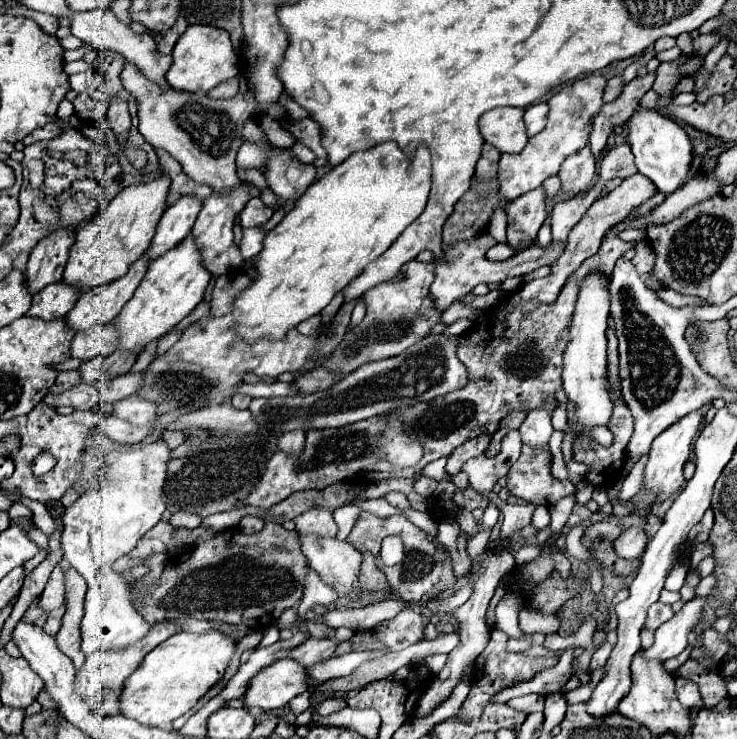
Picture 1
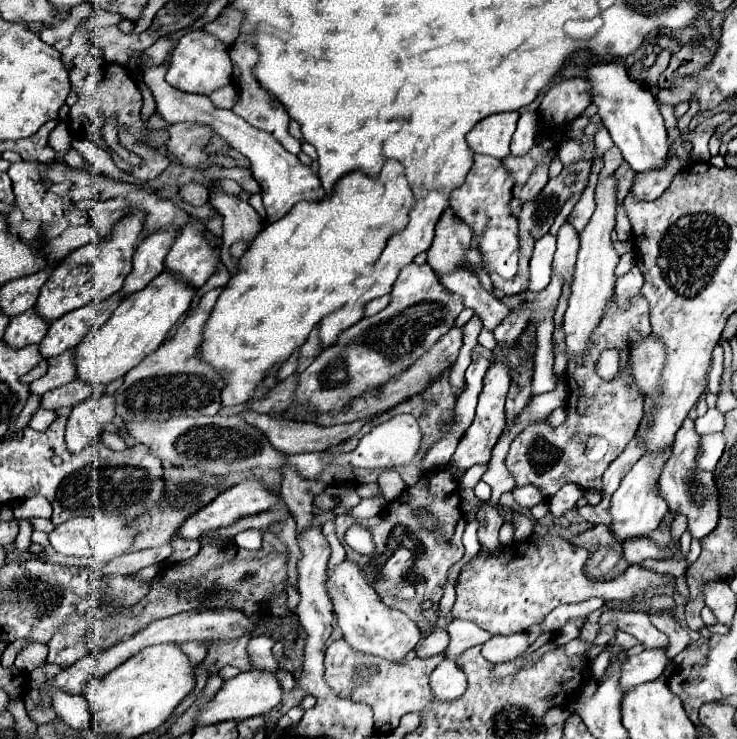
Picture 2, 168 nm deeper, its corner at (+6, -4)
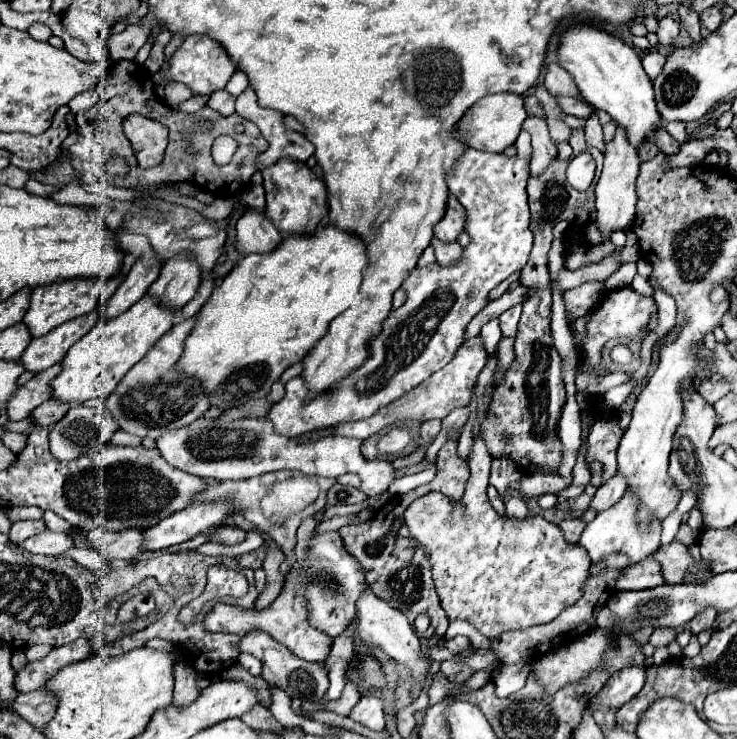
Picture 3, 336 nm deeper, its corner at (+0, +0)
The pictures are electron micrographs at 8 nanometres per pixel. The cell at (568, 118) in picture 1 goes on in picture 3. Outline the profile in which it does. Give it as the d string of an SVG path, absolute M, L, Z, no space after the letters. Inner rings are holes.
M549 64L547 66L547 74L545 74L545 88L553 94L553 96L579 96L579 90L575 88L575 82L571 80L571 76L559 66L559 64Z

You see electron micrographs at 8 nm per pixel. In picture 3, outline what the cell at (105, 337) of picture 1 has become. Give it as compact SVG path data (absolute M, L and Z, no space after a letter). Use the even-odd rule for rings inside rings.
M59 364L51 366L39 374L35 374L27 384L19 386L17 392L7 402L7 416L9 420L23 420L31 414L33 408L49 400L49 382L59 374Z

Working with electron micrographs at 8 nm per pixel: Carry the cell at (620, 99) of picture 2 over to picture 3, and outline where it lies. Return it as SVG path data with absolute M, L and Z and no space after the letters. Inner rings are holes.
M575 24L559 36L557 62L573 76L573 82L587 104L595 110L605 110L619 126L627 128L631 144L639 146L653 134L655 128L663 124L659 122L651 80L645 74L635 50L621 38L615 38L597 26Z

